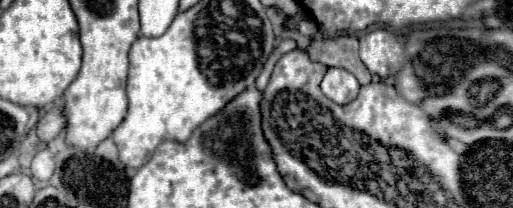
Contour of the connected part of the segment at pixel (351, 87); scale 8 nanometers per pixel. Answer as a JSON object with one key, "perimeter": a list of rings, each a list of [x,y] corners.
{"perimeter":[[[328,68],[320,88],[324,92],[324,96],[328,96],[332,102],[344,106],[350,104],[352,100],[356,100],[358,92],[360,92],[360,82],[356,80],[356,76],[344,68]]]}

